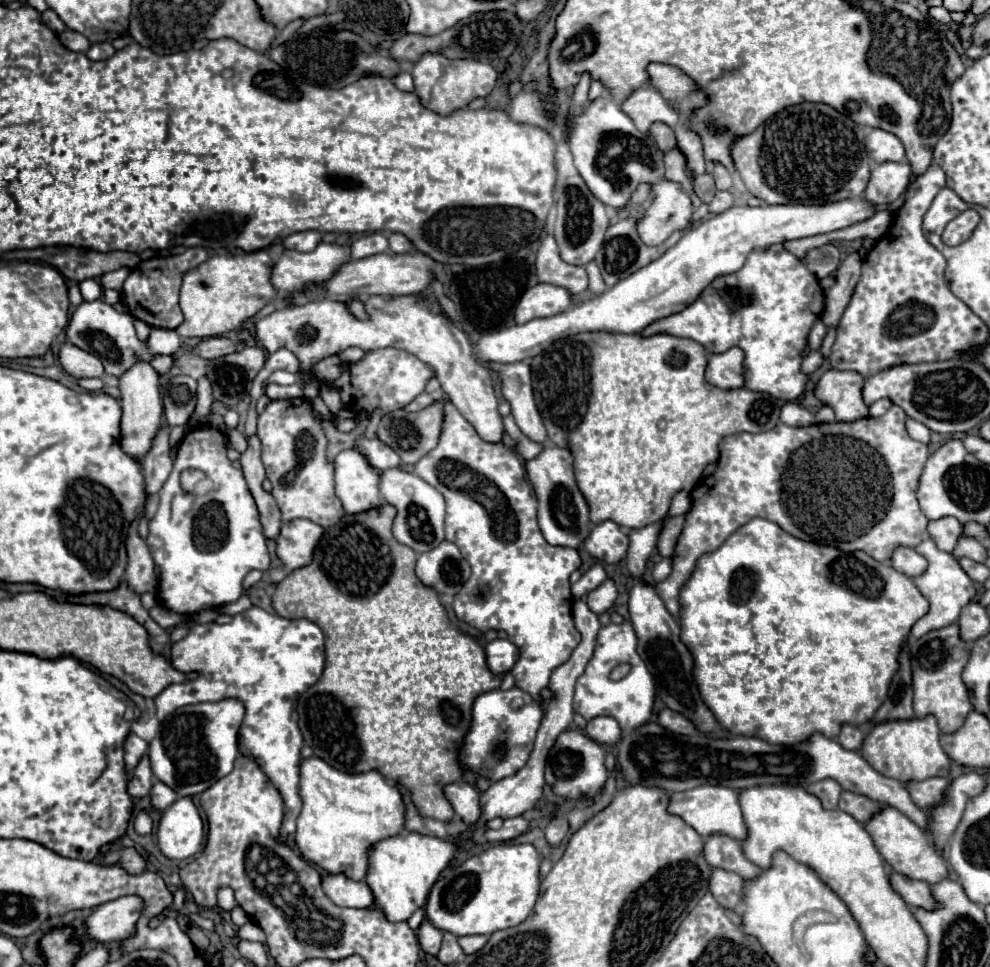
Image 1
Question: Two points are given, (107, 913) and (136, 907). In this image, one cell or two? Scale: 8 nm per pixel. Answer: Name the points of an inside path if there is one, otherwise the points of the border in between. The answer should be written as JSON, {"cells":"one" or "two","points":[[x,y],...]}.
{"cells":"one","points":[[113,906]]}

